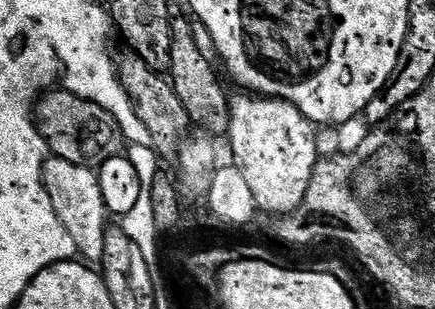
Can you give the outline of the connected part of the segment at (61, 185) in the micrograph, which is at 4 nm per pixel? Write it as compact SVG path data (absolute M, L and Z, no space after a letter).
M50 156L45 160L43 184L47 188L47 196L51 196L51 208L55 208L55 216L59 216L59 224L63 224L63 228L67 228L67 232L71 235L71 240L75 240L75 248L78 255L86 263L100 263L103 256L105 233L111 229L111 222L109 222L111 221L111 215L104 204L98 171L91 166L71 164L71 160L63 160L62 158Z

